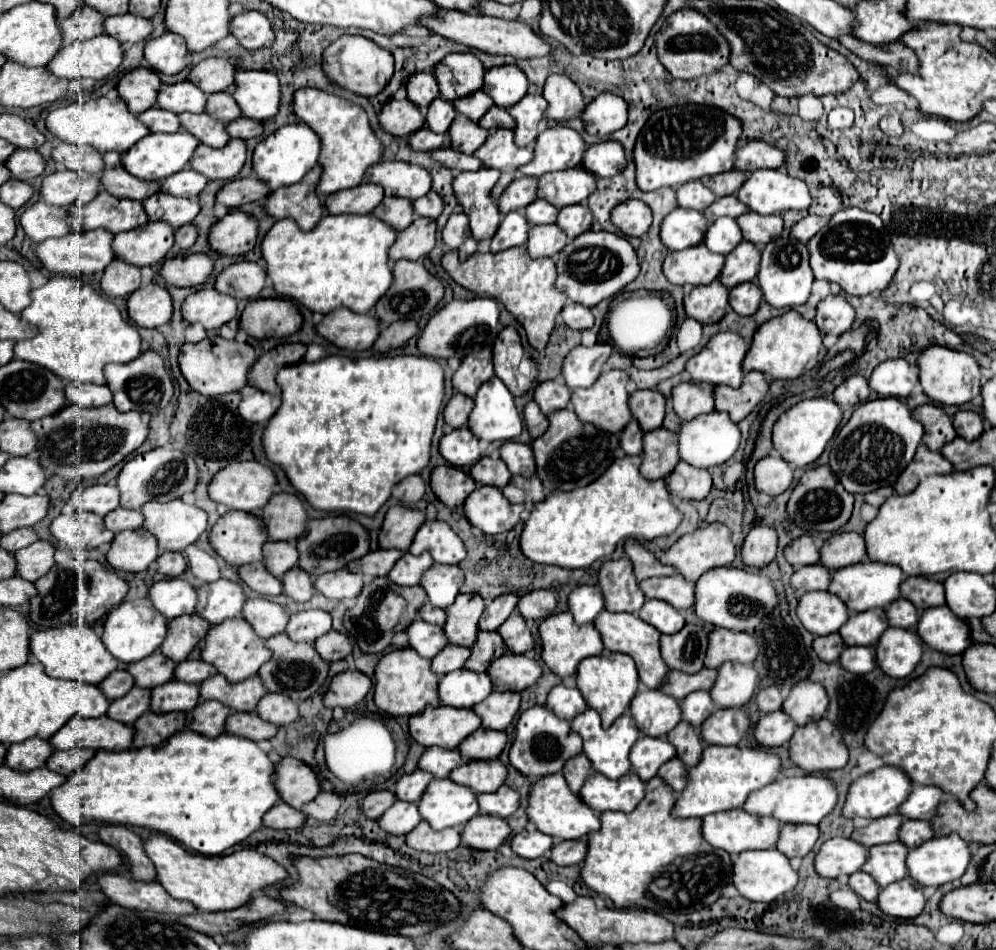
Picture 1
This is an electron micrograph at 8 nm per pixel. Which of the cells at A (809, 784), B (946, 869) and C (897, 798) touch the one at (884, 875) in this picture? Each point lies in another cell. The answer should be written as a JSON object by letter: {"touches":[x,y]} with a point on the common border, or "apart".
{"A":"apart","B":{"touches":[905,862]},"C":"apart"}

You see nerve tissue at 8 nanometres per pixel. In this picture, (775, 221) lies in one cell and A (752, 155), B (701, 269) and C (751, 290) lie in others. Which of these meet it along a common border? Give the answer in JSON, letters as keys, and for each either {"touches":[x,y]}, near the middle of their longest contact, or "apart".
{"A":"apart","B":"apart","C":"apart"}

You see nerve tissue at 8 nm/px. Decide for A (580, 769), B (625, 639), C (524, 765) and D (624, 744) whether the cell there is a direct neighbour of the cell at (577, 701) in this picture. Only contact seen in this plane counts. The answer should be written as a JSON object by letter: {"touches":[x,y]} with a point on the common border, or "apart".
{"A":"apart","B":"apart","C":{"touches":[555,714]},"D":{"touches":[578,713]}}

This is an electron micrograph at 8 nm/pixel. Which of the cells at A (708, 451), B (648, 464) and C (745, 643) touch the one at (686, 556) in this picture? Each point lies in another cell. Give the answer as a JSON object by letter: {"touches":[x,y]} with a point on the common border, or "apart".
{"A":"apart","B":"apart","C":"apart"}

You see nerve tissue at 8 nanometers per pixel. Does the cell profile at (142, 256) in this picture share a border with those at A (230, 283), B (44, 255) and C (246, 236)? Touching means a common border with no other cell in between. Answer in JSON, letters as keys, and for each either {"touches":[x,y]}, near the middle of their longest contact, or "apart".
{"A":"apart","B":{"touches":[111,247]},"C":"apart"}

